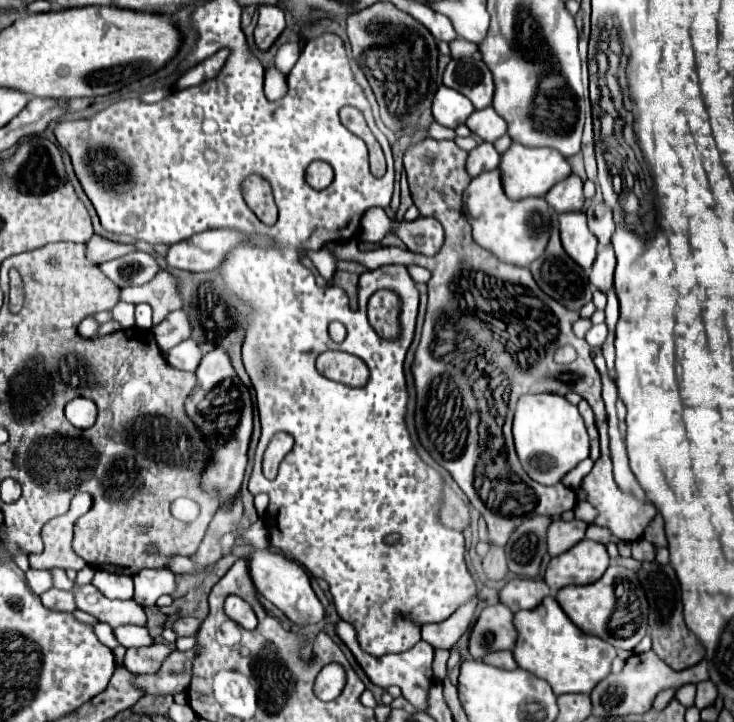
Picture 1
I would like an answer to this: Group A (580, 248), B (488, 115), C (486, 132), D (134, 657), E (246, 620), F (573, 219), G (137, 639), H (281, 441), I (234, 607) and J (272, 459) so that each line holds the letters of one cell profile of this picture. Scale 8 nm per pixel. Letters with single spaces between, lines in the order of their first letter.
A F
B C
D
E I
G
H J

